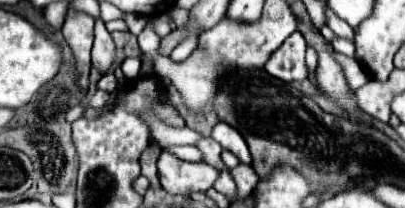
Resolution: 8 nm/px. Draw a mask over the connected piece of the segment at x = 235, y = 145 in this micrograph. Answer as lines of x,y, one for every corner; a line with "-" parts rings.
218,123
214,129
212,129
212,139
216,143
222,145
222,149
228,149
232,151
240,163
244,165
250,165
252,159
250,159
250,151
248,151
248,145
246,141
242,139
242,135
238,135
238,131
226,123

